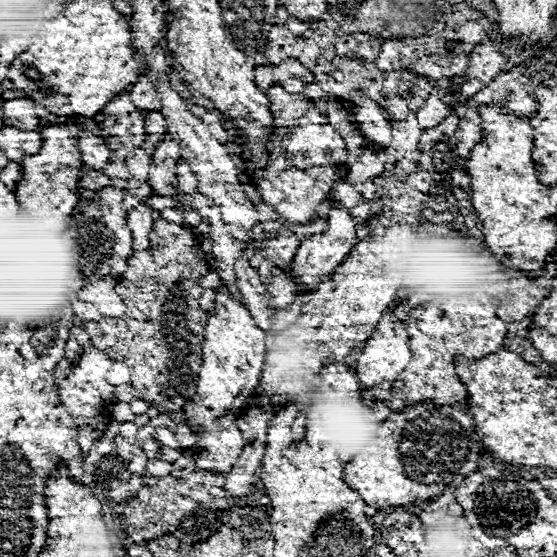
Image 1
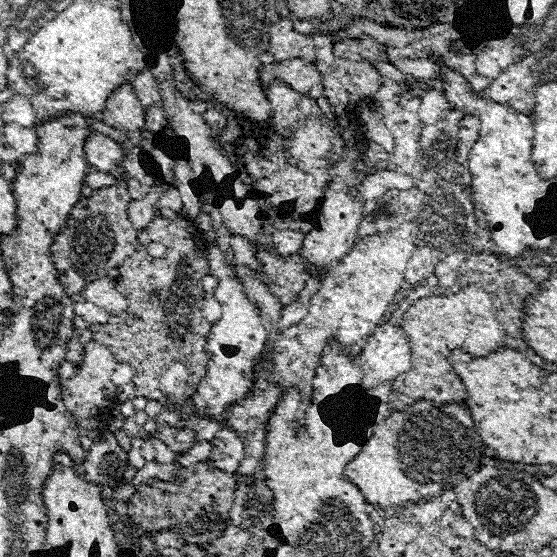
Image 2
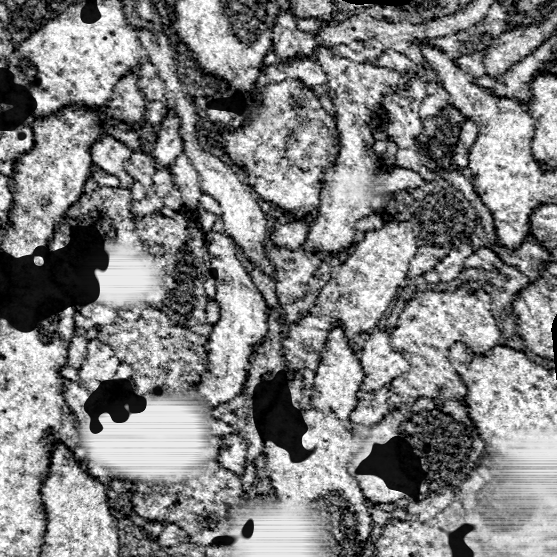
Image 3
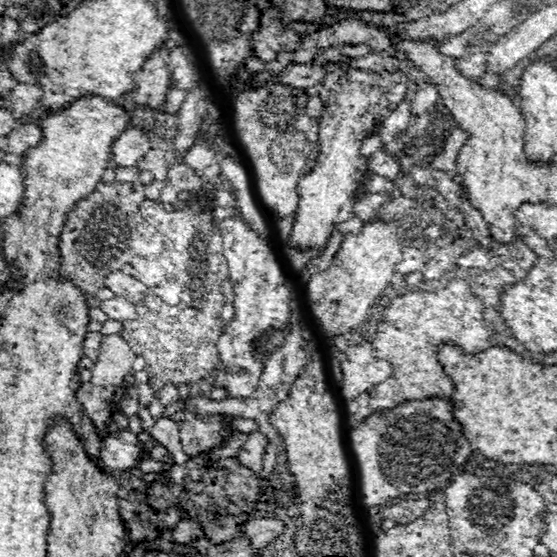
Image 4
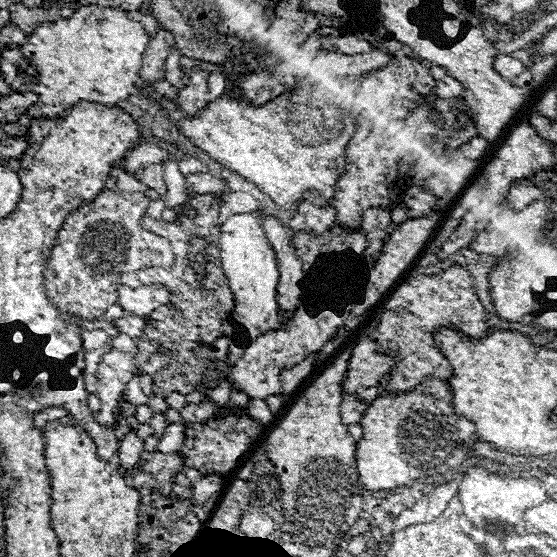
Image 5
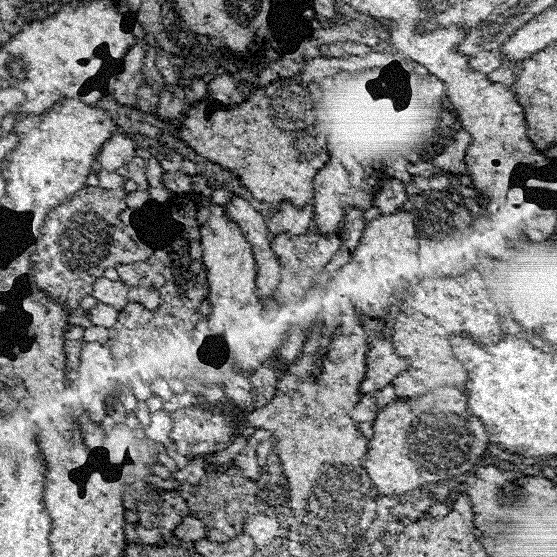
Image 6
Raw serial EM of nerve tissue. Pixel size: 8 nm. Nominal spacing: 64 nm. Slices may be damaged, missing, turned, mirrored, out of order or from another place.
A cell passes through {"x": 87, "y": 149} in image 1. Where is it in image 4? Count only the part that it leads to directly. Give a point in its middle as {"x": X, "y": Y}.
{"x": 128, "y": 149}

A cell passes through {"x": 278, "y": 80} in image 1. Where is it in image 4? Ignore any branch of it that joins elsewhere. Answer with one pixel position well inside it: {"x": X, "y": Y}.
{"x": 302, "y": 76}

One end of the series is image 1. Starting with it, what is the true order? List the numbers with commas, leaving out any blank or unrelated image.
1, 2, 3, 4, 6, 5

